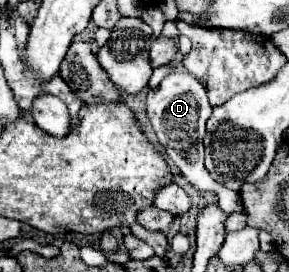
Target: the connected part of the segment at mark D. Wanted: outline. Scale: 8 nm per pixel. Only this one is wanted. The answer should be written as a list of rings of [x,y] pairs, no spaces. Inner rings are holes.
[[[172,72],[168,74],[156,90],[148,90],[148,118],[156,130],[158,142],[166,148],[168,156],[180,168],[182,176],[196,186],[198,190],[210,190],[218,198],[218,204],[228,216],[243,209],[239,193],[214,182],[214,178],[204,168],[204,146],[202,138],[206,132],[206,120],[212,114],[212,106],[208,104],[206,88],[188,72]]]

